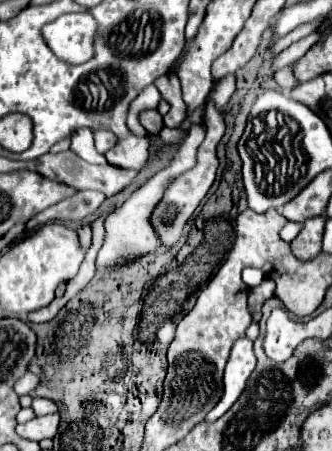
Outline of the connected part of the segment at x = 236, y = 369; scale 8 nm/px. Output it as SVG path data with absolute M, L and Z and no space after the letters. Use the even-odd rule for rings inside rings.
M241 337L231 347L231 355L229 355L225 375L223 375L223 385L225 385L223 395L221 395L219 403L205 415L205 423L215 421L223 413L229 411L229 407L237 401L241 391L245 389L245 383L247 383L253 367L255 367L255 355L253 355L251 341L247 337Z

